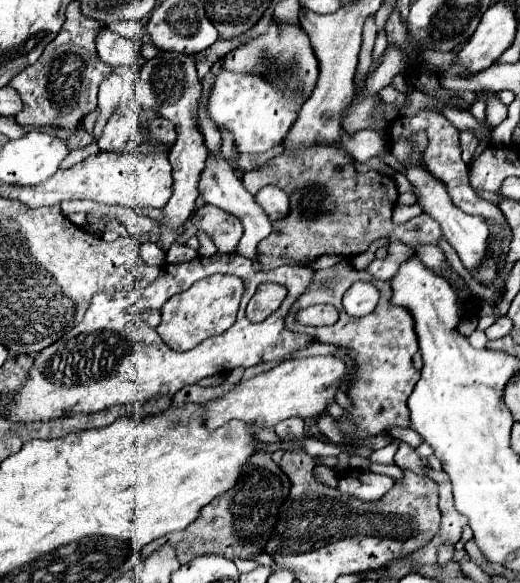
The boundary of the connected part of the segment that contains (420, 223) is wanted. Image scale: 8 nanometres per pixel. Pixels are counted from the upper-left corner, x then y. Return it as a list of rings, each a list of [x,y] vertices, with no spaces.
[[[308,147],[296,155],[278,155],[264,167],[258,167],[242,177],[248,193],[256,195],[266,185],[276,185],[290,197],[290,213],[272,223],[272,233],[258,243],[256,261],[262,271],[280,265],[308,265],[322,255],[356,257],[372,245],[372,241],[388,237],[416,249],[418,245],[438,245],[444,239],[440,223],[430,215],[394,225],[392,209],[398,199],[396,181],[384,173],[356,173],[352,157],[338,147]]]

